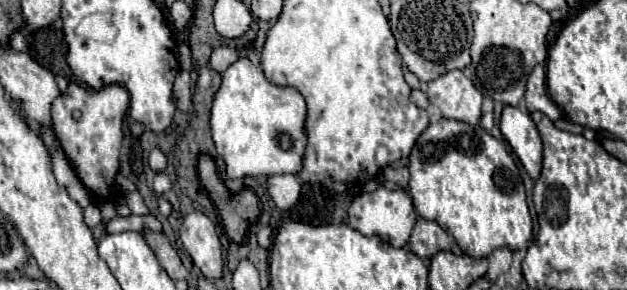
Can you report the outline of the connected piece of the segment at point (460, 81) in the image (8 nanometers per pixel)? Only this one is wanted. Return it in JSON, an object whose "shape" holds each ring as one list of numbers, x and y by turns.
{"shape":[[451,70,437,80,431,80,427,96,431,104,439,106,443,118,453,118,471,126,479,124,481,92,461,70]]}

